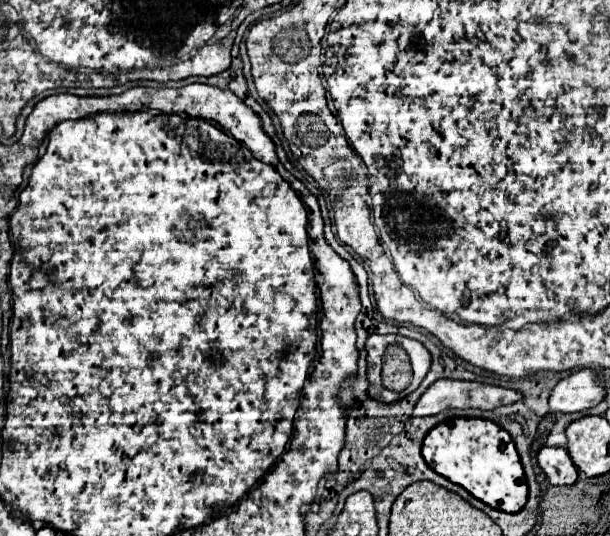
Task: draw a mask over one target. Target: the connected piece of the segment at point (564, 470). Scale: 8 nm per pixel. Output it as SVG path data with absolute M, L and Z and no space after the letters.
M543 446L537 454L537 462L549 482L555 486L569 486L577 480L577 468L569 458L567 448Z

